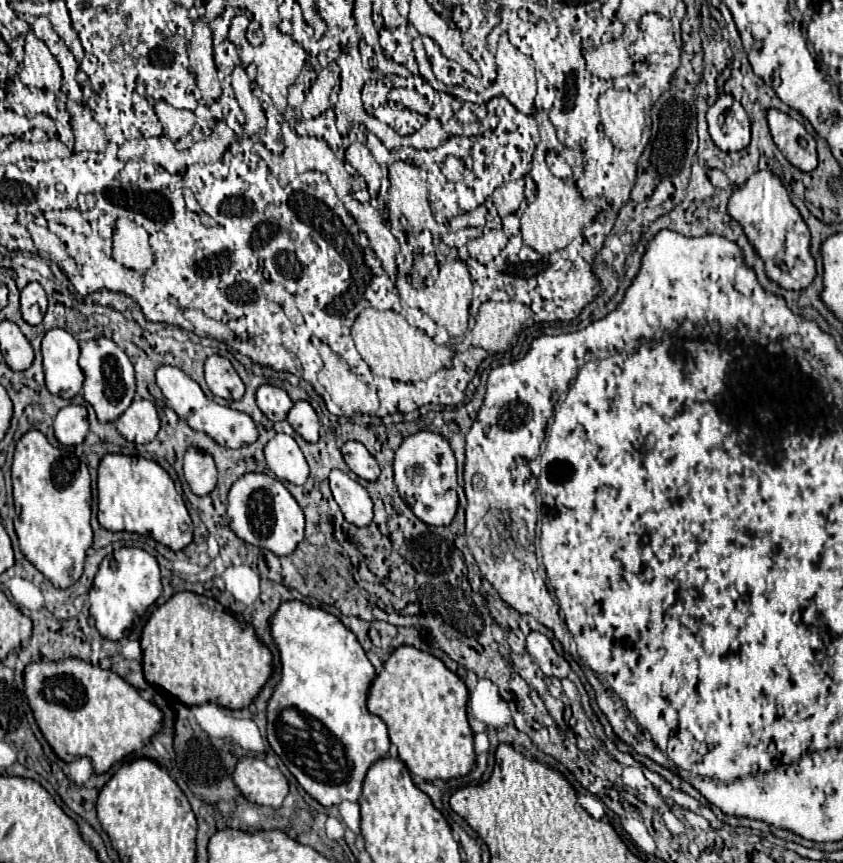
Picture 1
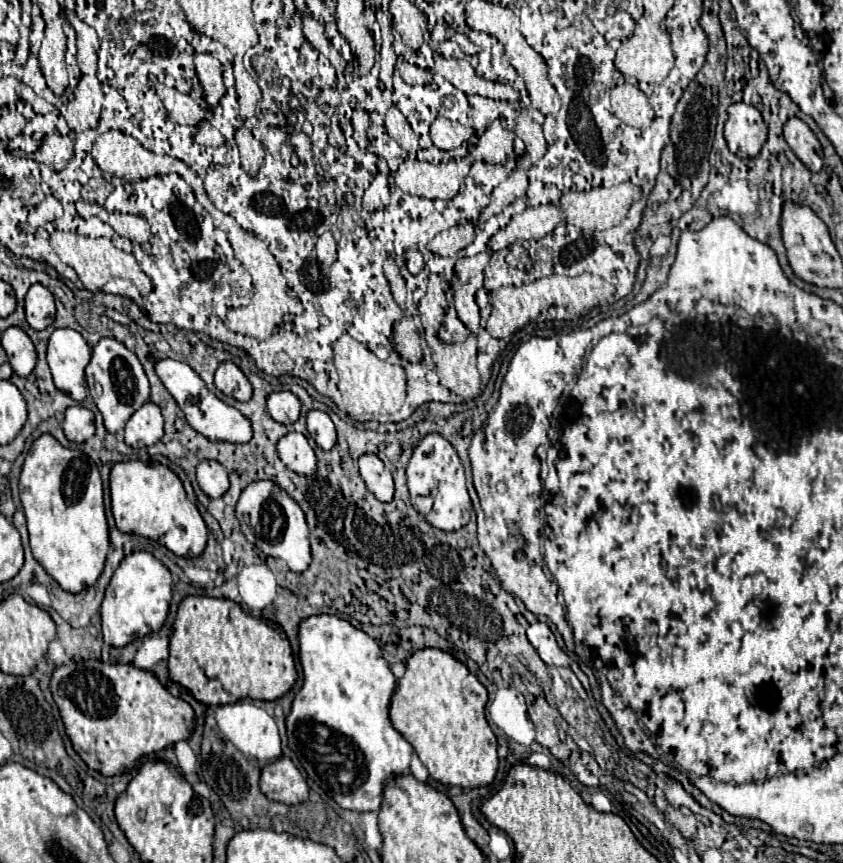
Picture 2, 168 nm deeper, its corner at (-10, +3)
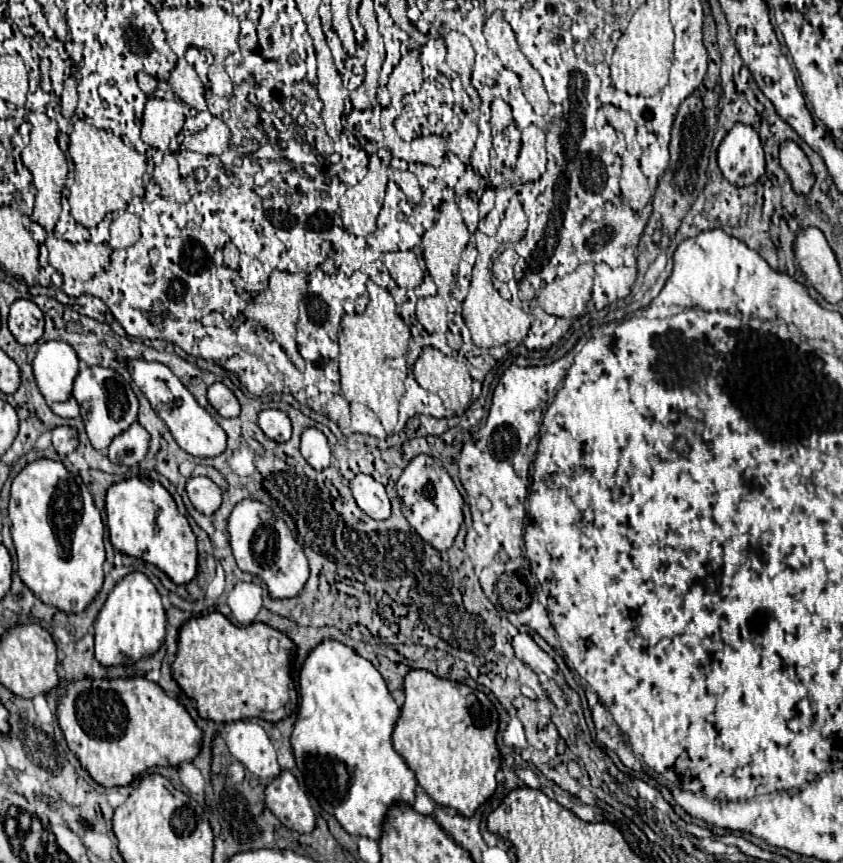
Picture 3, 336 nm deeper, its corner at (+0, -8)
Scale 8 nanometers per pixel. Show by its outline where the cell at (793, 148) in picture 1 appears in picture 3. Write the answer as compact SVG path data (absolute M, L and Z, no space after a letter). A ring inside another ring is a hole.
M786 140L780 144L780 166L790 176L792 188L798 194L808 194L814 184L814 174L808 156L798 148L796 142Z

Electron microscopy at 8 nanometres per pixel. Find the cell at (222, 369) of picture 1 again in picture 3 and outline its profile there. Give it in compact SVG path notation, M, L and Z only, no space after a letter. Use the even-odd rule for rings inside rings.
M214 382L208 388L208 402L218 410L220 416L224 418L232 418L240 414L240 404L236 400L236 396L232 394L230 388L226 388L222 382Z

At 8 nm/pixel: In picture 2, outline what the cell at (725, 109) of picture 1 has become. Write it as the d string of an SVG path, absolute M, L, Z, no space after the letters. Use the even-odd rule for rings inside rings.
M734 103L728 109L724 137L728 149L738 157L756 157L766 143L766 123L760 111L746 103Z

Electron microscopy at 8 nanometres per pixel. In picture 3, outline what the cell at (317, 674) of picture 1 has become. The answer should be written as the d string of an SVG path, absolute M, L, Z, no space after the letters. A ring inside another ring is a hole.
M324 640L304 660L300 670L300 708L298 718L290 736L294 760L300 768L306 790L318 800L322 810L332 814L348 834L368 836L372 840L380 838L380 826L384 814L394 802L414 802L416 776L402 760L402 756L392 748L392 730L398 720L400 708L386 690L386 682L380 672L370 664L370 660L358 656L352 648L338 640Z

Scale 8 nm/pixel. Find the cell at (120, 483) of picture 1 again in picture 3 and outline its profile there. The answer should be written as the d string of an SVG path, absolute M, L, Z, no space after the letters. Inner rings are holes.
M128 478L112 484L106 494L106 522L110 542L118 552L158 566L176 584L188 584L196 576L196 536L160 482L146 484L140 478Z

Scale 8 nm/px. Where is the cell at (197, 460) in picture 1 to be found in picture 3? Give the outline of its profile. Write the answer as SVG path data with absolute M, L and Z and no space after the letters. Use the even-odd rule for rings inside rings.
M206 476L190 478L186 484L186 492L188 492L192 506L202 514L214 514L220 506L222 490Z

